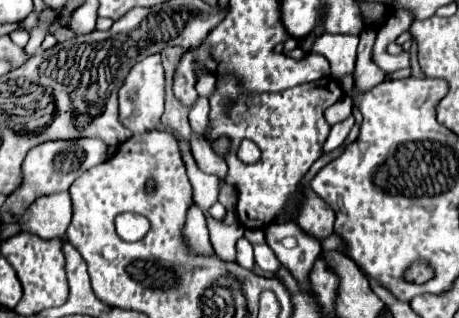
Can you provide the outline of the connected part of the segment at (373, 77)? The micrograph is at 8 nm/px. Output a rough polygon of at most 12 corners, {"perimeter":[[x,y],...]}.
{"perimeter":[[374,28],[360,32],[354,86],[368,92],[386,74],[370,60]]}

